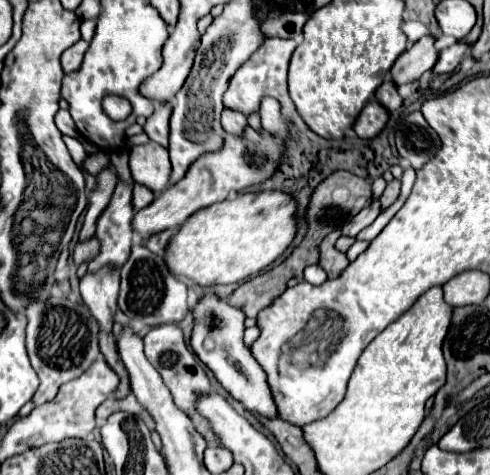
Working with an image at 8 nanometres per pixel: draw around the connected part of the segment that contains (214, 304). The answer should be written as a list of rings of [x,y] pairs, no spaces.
[[[208,294],[200,298],[192,310],[194,314],[194,332],[192,332],[192,348],[198,358],[214,372],[216,380],[238,400],[246,410],[256,410],[262,416],[276,418],[276,404],[272,400],[270,388],[266,384],[266,374],[252,358],[250,350],[242,342],[244,336],[244,312],[230,306],[224,298]]]

